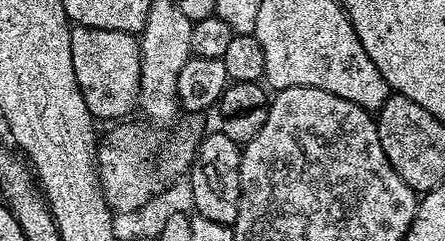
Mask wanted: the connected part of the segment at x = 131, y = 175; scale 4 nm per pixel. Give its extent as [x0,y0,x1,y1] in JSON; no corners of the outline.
[98,124,199,213]

